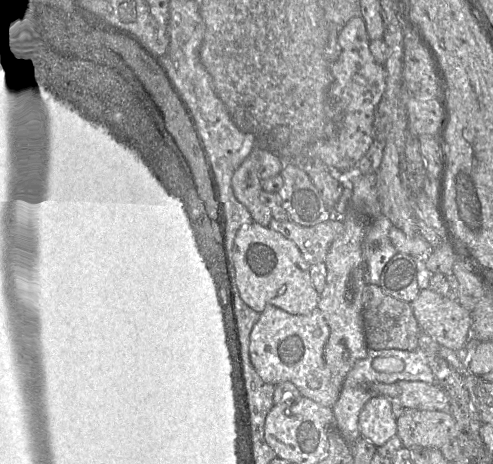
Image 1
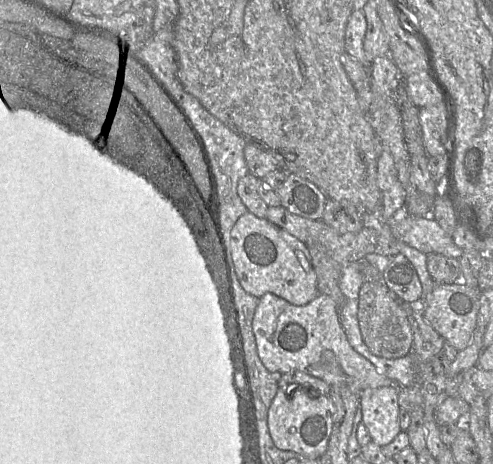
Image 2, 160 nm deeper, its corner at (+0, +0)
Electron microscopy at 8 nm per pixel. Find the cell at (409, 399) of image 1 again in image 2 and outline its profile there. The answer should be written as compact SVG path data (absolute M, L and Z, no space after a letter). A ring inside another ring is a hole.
M266 293L259 300L252 324L258 355L270 372L286 374L301 371L331 386L347 383L355 391L398 385L379 373L368 359L353 349L341 325L338 304L326 294L319 293L308 304L296 306L279 296Z

